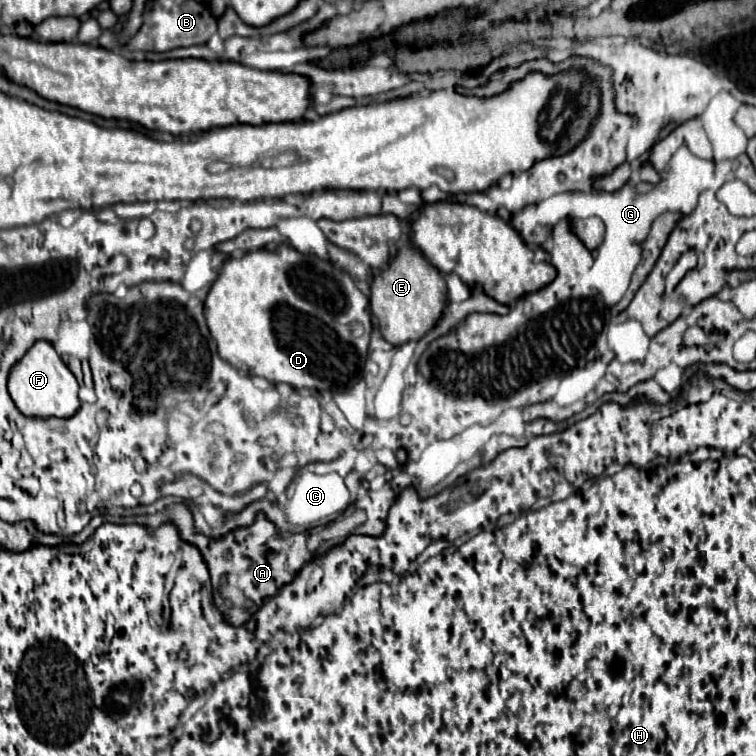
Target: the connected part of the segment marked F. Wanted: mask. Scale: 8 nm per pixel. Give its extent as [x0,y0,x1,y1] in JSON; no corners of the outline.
[9,340,79,418]

